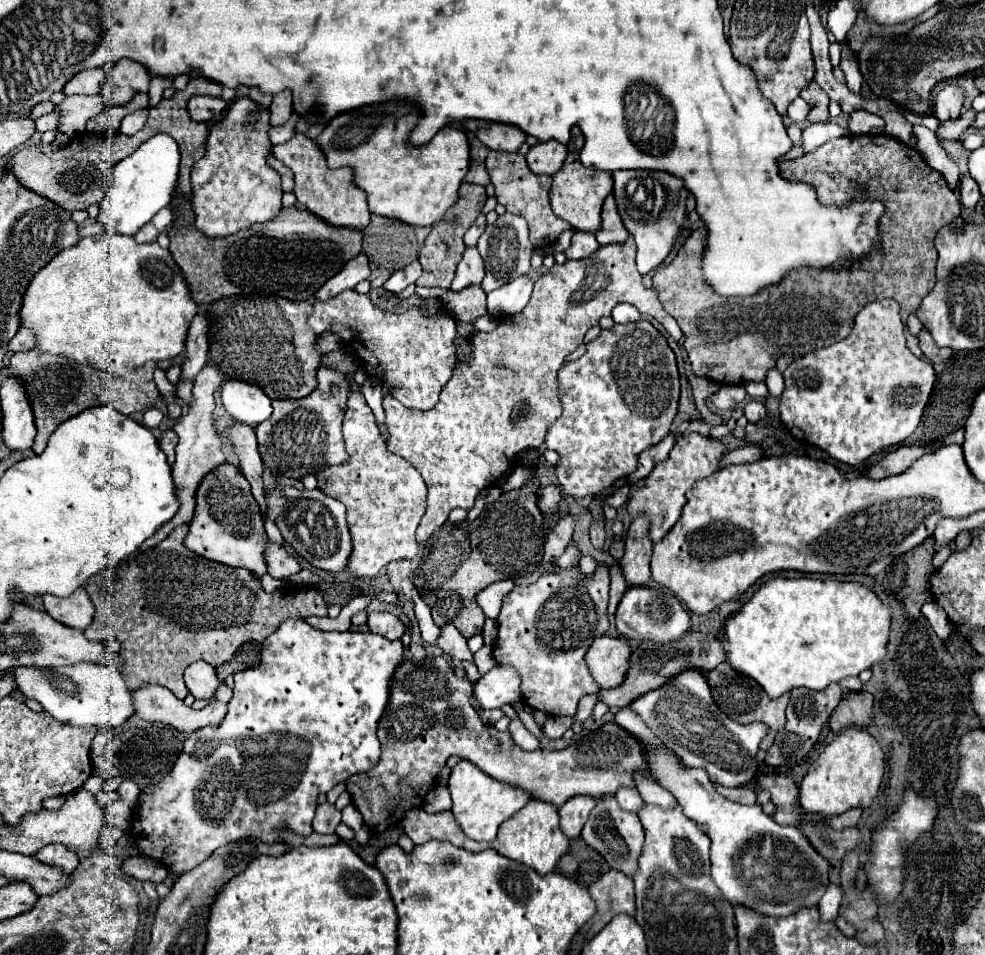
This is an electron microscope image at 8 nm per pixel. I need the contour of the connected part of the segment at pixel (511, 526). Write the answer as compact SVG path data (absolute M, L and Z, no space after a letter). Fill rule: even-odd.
M533 479L521 489L501 493L501 497L497 501L489 503L485 507L485 513L481 513L475 521L463 521L457 525L445 523L439 531L435 531L435 535L431 535L431 539L427 543L427 553L421 559L421 565L415 569L413 583L421 595L437 597L435 605L431 607L431 615L439 627L451 623L459 629L459 633L465 639L481 633L483 623L485 623L485 613L477 605L475 595L495 581L523 577L537 569L537 565L543 559L543 545L545 545L545 537L547 537L547 529L543 527L543 515L537 507L537 491L539 491L539 485Z

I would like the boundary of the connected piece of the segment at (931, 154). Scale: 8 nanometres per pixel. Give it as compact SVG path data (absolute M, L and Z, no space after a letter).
M921 125L913 127L913 133L919 139L919 153L923 155L927 165L931 165L939 173L943 173L945 179L949 181L949 187L955 189L957 183L959 183L959 169L957 169L957 163L943 149L939 137L933 131L929 131L929 129L921 127Z

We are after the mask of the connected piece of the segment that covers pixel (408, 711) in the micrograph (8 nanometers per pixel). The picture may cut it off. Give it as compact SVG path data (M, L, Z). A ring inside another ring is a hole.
M447 655L425 657L423 661L407 657L403 663L399 663L399 671L395 671L395 679L391 679L391 703L387 703L387 711L383 711L377 723L377 737L381 741L381 759L369 773L361 773L345 781L347 793L351 795L357 811L363 815L363 823L371 835L385 831L393 823L399 823L407 813L407 809L421 807L425 795L435 785L439 771L445 767L445 761L451 755L459 755L461 759L467 759L477 767L483 767L483 771L495 779L513 785L519 783L519 787L527 787L527 791L531 793L535 791L533 795L537 799L553 803L555 807L561 807L573 795L601 797L605 793L615 793L617 787L621 785L633 787L635 771L649 775L645 755L639 743L627 731L617 727L613 721L601 725L597 731L583 735L581 739L577 739L575 743L571 743L561 751L547 749L523 751L519 745L515 745L515 741L507 731L497 731L493 725L481 721L479 713L469 703L471 695L473 685L465 677L455 675L455 669Z

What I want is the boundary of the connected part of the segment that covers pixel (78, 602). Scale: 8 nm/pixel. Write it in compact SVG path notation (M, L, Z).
M79 587L73 595L69 597L53 597L53 595L43 595L45 611L65 627L73 629L85 629L91 619L93 619L93 603L87 597L87 591Z

